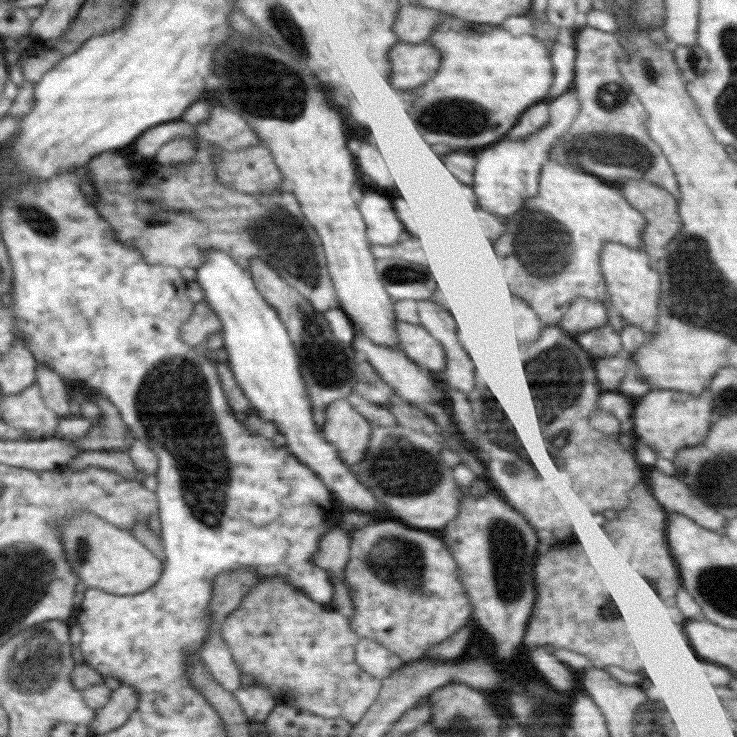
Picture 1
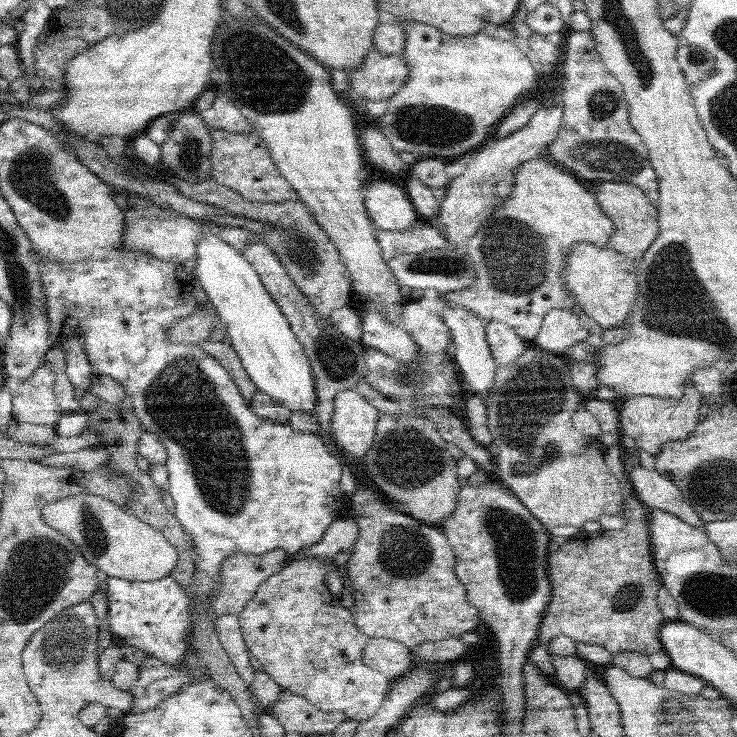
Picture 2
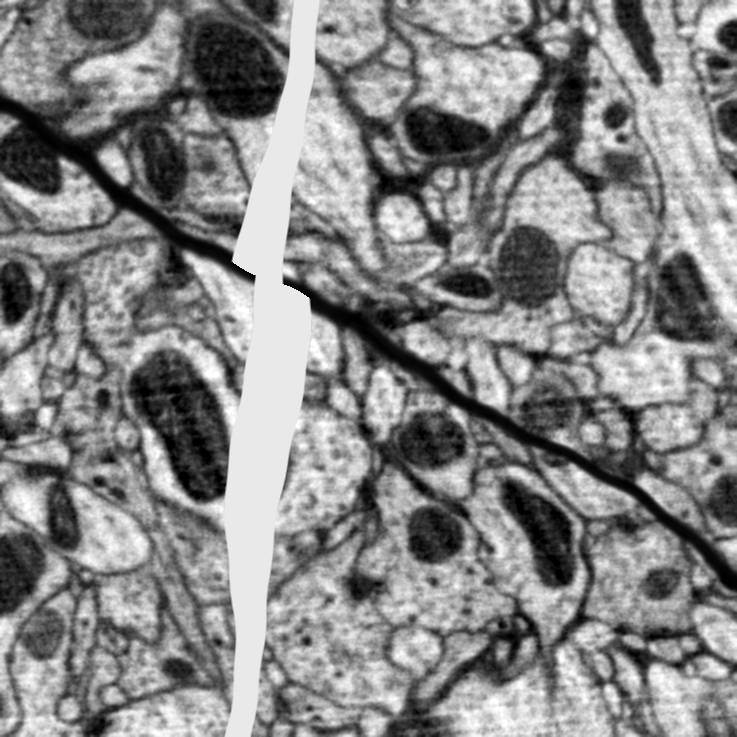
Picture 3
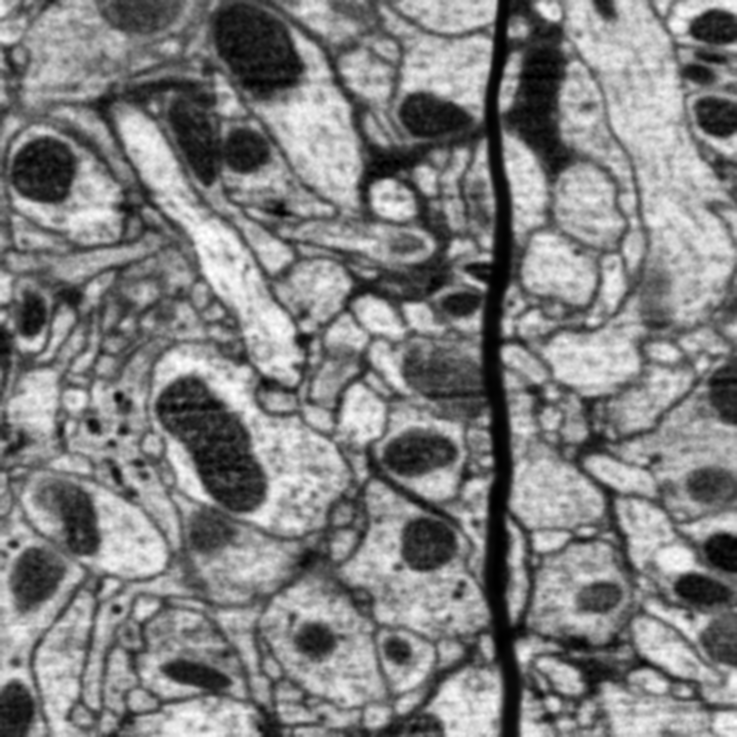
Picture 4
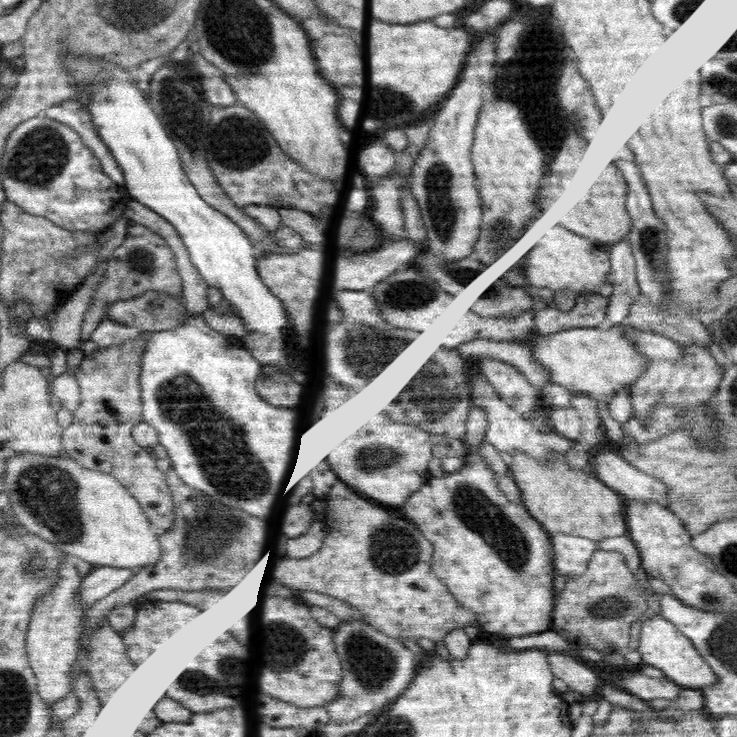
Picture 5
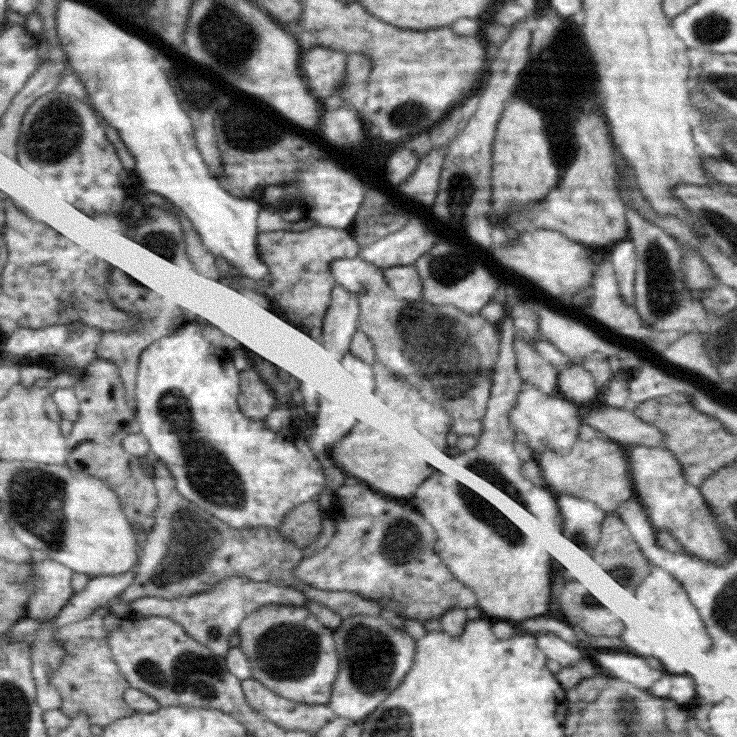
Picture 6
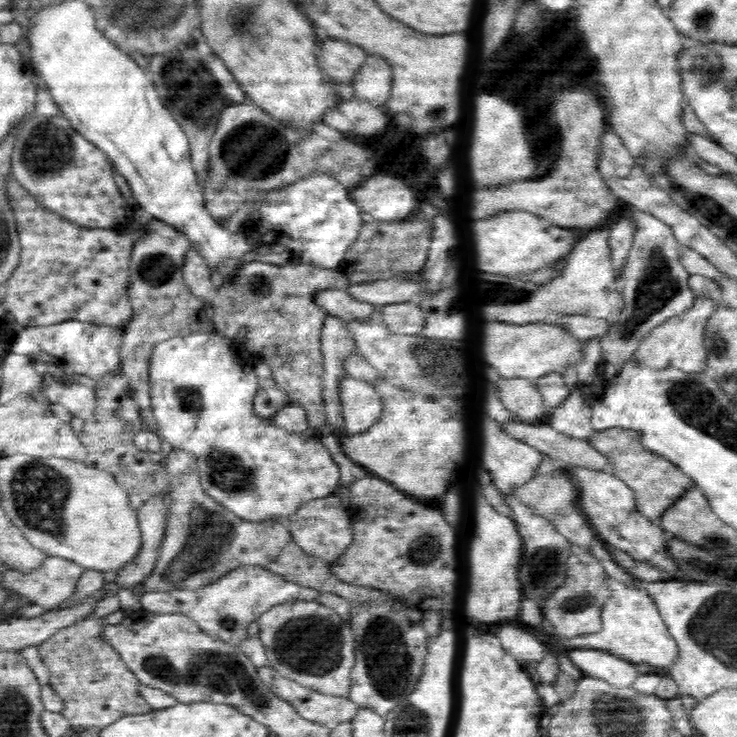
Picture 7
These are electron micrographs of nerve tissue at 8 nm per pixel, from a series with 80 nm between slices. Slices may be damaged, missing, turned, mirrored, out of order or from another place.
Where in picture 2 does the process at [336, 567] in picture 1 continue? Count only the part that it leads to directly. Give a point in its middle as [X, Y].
[343, 535]

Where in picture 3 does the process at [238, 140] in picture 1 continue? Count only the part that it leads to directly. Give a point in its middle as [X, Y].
[195, 120]

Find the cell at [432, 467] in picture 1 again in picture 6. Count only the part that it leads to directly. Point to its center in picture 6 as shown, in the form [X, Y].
[389, 448]

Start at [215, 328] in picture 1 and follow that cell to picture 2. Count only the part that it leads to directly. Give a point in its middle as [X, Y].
[196, 329]

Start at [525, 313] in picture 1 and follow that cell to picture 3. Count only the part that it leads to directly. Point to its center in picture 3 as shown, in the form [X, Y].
[520, 367]

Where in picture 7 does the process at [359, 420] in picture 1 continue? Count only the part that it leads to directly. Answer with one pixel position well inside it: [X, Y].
[360, 402]

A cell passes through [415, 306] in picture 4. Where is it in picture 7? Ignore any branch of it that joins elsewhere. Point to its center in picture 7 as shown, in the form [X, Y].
[404, 319]

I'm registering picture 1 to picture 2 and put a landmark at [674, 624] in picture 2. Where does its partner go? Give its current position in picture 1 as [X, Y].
[692, 615]

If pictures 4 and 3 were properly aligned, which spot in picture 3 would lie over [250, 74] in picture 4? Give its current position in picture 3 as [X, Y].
[220, 83]

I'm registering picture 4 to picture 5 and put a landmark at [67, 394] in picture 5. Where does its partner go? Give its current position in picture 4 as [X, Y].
[75, 403]

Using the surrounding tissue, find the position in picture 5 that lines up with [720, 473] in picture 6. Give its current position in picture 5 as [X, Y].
[707, 523]

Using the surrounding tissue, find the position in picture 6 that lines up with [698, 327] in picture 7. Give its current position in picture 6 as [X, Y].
[704, 341]

